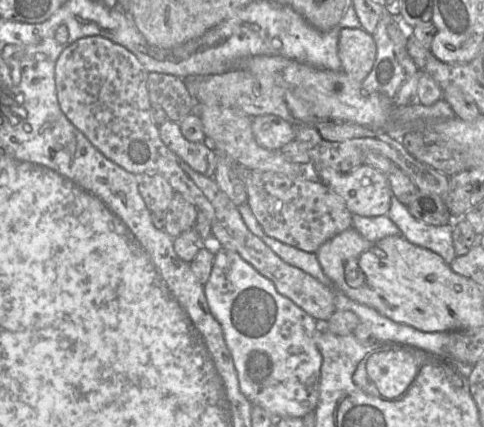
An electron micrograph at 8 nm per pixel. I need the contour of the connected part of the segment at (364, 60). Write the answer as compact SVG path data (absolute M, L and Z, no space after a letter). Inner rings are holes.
M360 28L341 30L338 56L342 71L358 82L371 72L377 53L377 46L371 34Z

